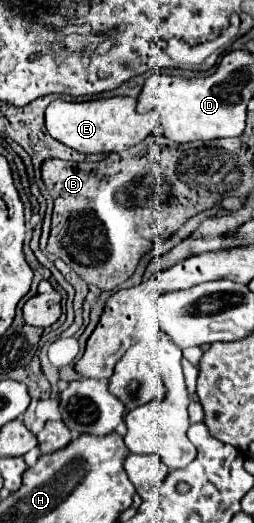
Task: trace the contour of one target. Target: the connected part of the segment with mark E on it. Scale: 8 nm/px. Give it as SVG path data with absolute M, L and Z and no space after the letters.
M112 96L112 98L98 98L88 102L54 100L46 108L46 130L50 132L50 136L84 154L122 152L142 142L158 126L160 126L160 116L156 112L140 114L136 110L136 98L130 96Z

